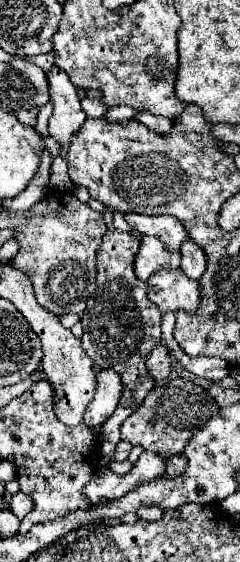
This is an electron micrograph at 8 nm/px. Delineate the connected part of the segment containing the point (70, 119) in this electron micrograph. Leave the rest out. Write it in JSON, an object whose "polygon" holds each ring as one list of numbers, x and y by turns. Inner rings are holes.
{"polygon":[[52,68,48,72,48,84,50,100,54,104,54,112,48,120,48,134,58,142,58,150,66,152,70,148,70,140,78,134,88,116,80,106,78,88,60,68]]}

